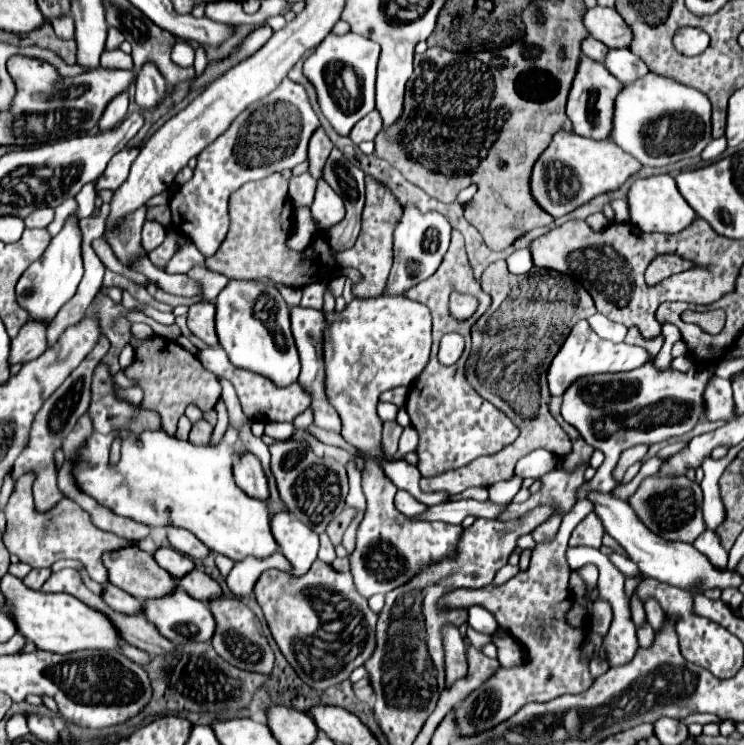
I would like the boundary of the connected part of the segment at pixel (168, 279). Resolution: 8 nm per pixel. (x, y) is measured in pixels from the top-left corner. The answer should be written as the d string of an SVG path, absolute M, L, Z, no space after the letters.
M146 254L138 256L132 262L132 268L140 274L144 274L148 280L152 280L160 290L174 294L174 296L184 296L192 298L193 296L202 296L200 283L191 280L185 274L164 274L164 270L156 268Z

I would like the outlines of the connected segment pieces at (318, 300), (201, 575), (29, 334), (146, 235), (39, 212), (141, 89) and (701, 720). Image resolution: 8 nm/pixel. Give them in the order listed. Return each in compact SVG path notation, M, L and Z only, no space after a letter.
M314 282L314 284L306 286L300 304L306 306L306 308L322 310L322 296L324 296L324 290L326 290L326 282Z
M198 568L190 570L190 572L184 576L184 580L180 578L180 584L178 584L178 586L180 586L180 588L184 586L184 590L186 590L192 598L198 598L198 600L204 600L204 602L208 602L208 598L216 598L216 594L222 594L218 582L212 580L206 572L202 572L202 570L198 570Z
M26 322L10 344L8 364L26 364L38 358L46 350L46 328L48 326L36 326L36 322Z
M144 222L144 228L142 228L142 248L146 252L152 252L154 248L158 248L162 244L166 236L166 230L158 224L158 222Z
M36 208L26 216L26 228L46 228L54 220L54 208Z
M146 62L142 70L138 72L136 80L136 102L142 110L152 110L156 108L166 96L166 82L160 70L152 64Z
M694 714L694 715L688 716L688 718L684 718L684 720L680 720L680 722L688 726L688 724L692 724L692 723L699 723L701 725L705 725L710 722L716 722L720 724L722 720L713 714Z

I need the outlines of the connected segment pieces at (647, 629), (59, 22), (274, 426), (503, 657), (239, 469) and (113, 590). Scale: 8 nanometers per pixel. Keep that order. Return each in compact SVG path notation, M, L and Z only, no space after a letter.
M648 620L642 624L642 626L638 626L638 644L642 646L642 648L648 648L650 644L652 644L652 640L654 640L654 630L652 630L652 626L648 624Z
M70 14L52 20L52 26L60 38L74 38L74 20L70 18Z
M266 422L264 434L281 442L287 441L295 432L292 423Z
M494 634L492 642L498 648L498 662L502 666L510 668L510 666L516 666L516 664L522 662L522 658L524 658L522 648L518 646L518 642L512 636L498 636L498 634Z
M242 450L232 464L232 470L234 470L236 484L248 496L258 498L258 500L268 500L268 496L270 496L268 480L266 480L266 474L264 474L262 466L260 466L260 460L252 452Z
M110 582L106 584L106 588L104 588L104 592L102 592L102 600L104 600L112 610L122 612L122 614L136 614L136 612L140 612L140 606L142 606L140 600L132 598L130 594L126 594L124 590L116 588L116 586L110 584Z

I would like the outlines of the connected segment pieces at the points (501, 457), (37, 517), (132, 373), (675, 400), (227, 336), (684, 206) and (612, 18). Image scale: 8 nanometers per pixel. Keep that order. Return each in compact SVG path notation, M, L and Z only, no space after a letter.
M504 260L492 262L482 272L480 286L492 296L492 306L472 328L472 354L466 362L466 378L482 398L514 420L520 436L494 456L482 456L464 468L420 478L424 492L444 490L448 494L460 494L472 486L492 486L498 480L512 478L516 462L536 448L544 448L558 458L564 458L572 450L568 434L548 412L546 366L564 344L574 322L594 314L592 296L560 272L532 270L530 274L514 276L508 272Z
M32 472L20 476L16 480L14 492L4 508L6 532L4 532L2 540L4 540L4 546L8 548L8 552L18 556L22 562L30 564L32 568L50 568L56 562L56 556L78 560L84 564L86 572L90 574L90 578L94 582L100 582L100 584L108 582L108 572L104 570L102 554L108 550L130 546L130 542L122 540L116 534L110 534L110 532L104 532L104 530L92 526L88 514L84 510L80 510L80 506L76 506L74 502L68 502L68 500L58 502L54 508L50 508L44 514L36 512L34 500L32 500L34 478L36 476Z
M162 336L148 338L148 342L140 342L140 346L136 346L134 364L126 368L124 374L130 380L136 380L136 386L142 388L144 392L144 400L140 402L140 408L158 412L162 428L168 432L168 436L176 434L178 418L184 414L190 402L198 404L198 408L206 412L214 408L222 390L218 384L218 378L210 374L208 370L204 370L204 366L194 354L186 352L182 346Z
M712 364L702 366L692 366L688 372L658 372L654 366L640 366L632 372L618 372L618 374L592 374L574 380L568 390L562 396L562 418L572 424L580 436L596 450L604 452L604 462L596 470L596 476L592 478L592 490L604 490L612 492L618 482L614 480L612 472L618 464L620 454L636 444L656 444L672 436L682 436L688 430L696 426L696 422L702 420L704 416L704 406L702 406L702 392L706 386L708 376L714 372Z
M230 280L216 298L216 336L230 362L270 378L278 386L288 386L298 380L300 358L290 332L290 310L272 286L252 280Z
M668 174L660 176L650 176L650 178L638 178L632 182L628 196L628 212L630 220L644 232L664 232L664 234L676 234L696 218L696 212L688 206L688 202L678 194L676 182Z
M594 6L586 10L584 26L588 34L604 42L608 48L628 48L628 42L632 42L632 32L614 8Z

